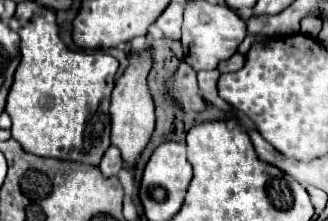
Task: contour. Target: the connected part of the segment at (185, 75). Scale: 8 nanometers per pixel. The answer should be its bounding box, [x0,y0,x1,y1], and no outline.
[170,63,204,111]

